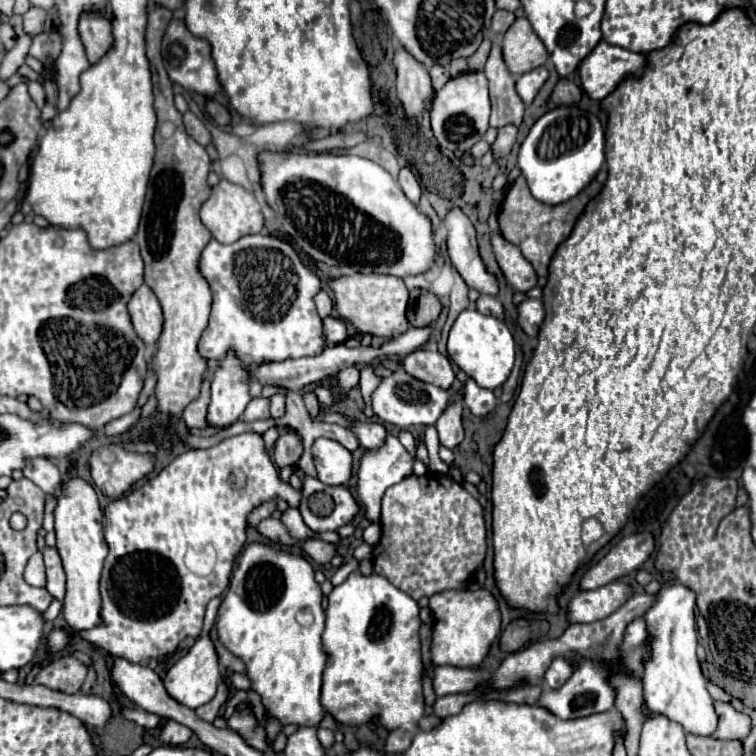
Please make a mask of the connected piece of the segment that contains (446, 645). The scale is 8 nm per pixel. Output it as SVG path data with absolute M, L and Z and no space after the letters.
M486 589L442 591L430 597L430 609L434 615L430 645L432 663L454 667L478 667L486 657L492 641L500 633L500 611L492 593Z

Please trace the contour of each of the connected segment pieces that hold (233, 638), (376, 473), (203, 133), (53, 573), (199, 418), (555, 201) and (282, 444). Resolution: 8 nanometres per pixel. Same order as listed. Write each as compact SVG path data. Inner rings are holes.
M250 543L232 571L230 587L216 617L216 629L220 643L240 657L246 665L246 675L250 677L252 689L260 695L266 715L278 719L282 725L304 725L318 727L326 717L322 709L322 673L326 669L328 653L322 649L322 631L324 631L324 609L322 609L322 591L314 581L314 569L310 561L302 555L286 553L270 547L268 543Z
M388 435L384 445L380 445L378 449L366 449L362 461L360 461L360 469L358 469L358 485L356 485L356 493L358 493L358 503L362 505L364 517L370 519L372 523L380 521L380 499L384 495L384 491L402 481L404 477L412 475L412 465L414 459L406 453L406 449L400 445L400 441L394 435Z
M186 111L186 113L184 113L184 127L186 127L188 135L194 137L200 145L206 147L206 145L210 143L210 133L208 133L208 129L202 125L202 121L200 121L192 111Z
M44 547L44 563L46 563L46 589L54 599L62 601L62 597L66 595L66 575L58 551Z
M210 373L204 375L200 397L196 401L192 401L186 407L186 411L184 411L186 427L190 427L190 429L204 429L204 427L208 427L208 421L206 421L208 405L210 405Z
M556 107L544 113L530 129L518 153L518 167L528 181L532 195L546 205L560 205L576 197L604 165L604 129L596 115L570 107Z
M278 437L274 445L274 461L278 469L298 463L300 455L302 455L302 443L298 437Z

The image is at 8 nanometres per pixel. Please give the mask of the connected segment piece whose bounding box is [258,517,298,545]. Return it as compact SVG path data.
M268 517L268 519L260 521L260 523L258 523L258 531L260 531L264 537L268 537L270 541L278 541L278 543L284 543L284 545L296 545L296 543L298 543L296 539L292 539L292 537L288 535L288 531L286 531L286 527L284 527L284 523L282 523L280 519Z

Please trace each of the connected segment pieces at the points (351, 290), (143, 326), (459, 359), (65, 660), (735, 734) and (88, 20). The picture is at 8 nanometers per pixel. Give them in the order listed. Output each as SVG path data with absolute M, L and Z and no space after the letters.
M356 273L328 279L328 287L334 291L334 303L338 317L352 323L358 333L370 333L378 337L392 337L392 333L404 333L408 329L406 305L408 287L400 277L378 273Z
M142 285L134 291L128 303L128 313L138 337L148 347L154 347L162 333L162 307L148 285Z
M464 309L450 329L448 353L454 359L454 363L468 377L472 377L480 387L496 389L496 387L504 385L504 381L508 379L508 375L514 367L516 345L514 345L512 333L504 321L500 321L496 317L482 315L476 309Z
M64 655L58 657L54 661L50 661L38 675L36 675L36 683L46 685L54 691L62 691L62 693L78 693L84 685L86 679L86 665L82 661L78 661L72 655Z
M716 701L714 707L720 717L714 737L718 737L718 739L744 739L750 735L752 721L746 713L736 711L730 703L720 703L720 701Z
M84 13L78 25L82 43L86 47L86 55L88 61L94 65L100 61L100 57L104 57L112 45L114 45L114 37L112 37L112 23L108 19L98 17L96 13Z

